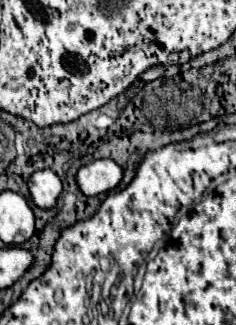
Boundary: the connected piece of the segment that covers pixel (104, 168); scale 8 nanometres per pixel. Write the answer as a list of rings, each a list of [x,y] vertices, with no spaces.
[[[98,159],[78,169],[76,183],[78,189],[92,197],[114,189],[122,179],[122,169],[112,159]]]

